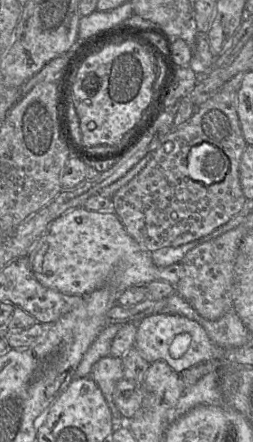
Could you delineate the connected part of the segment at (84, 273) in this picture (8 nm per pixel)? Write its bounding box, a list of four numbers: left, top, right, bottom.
[28,208,181,295]

